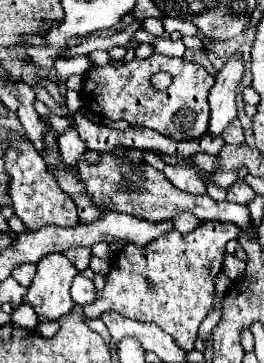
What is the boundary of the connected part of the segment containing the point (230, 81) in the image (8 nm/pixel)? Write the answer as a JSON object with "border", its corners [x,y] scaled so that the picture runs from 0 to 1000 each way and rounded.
{"border":[[[909,149],[879,154],[856,182],[826,198],[818,231],[795,248],[795,336],[788,336],[788,369],[826,380],[841,364],[871,347],[871,336],[894,325],[894,237],[917,220],[924,204],[924,171],[909,165]]]}

